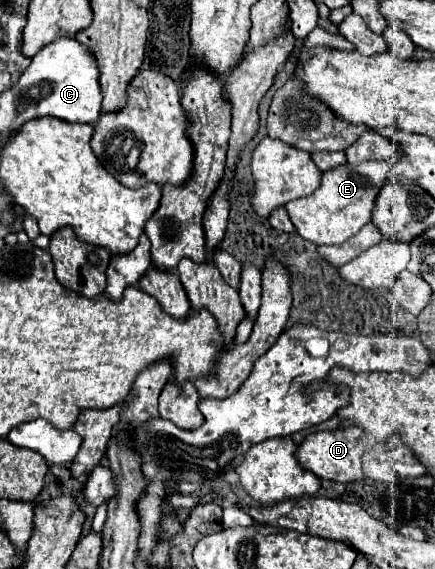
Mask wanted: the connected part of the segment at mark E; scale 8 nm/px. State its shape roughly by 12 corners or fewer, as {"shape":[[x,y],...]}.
{"shape":[[387,162],[323,172],[319,190],[285,204],[297,232],[341,244],[367,222]]}

